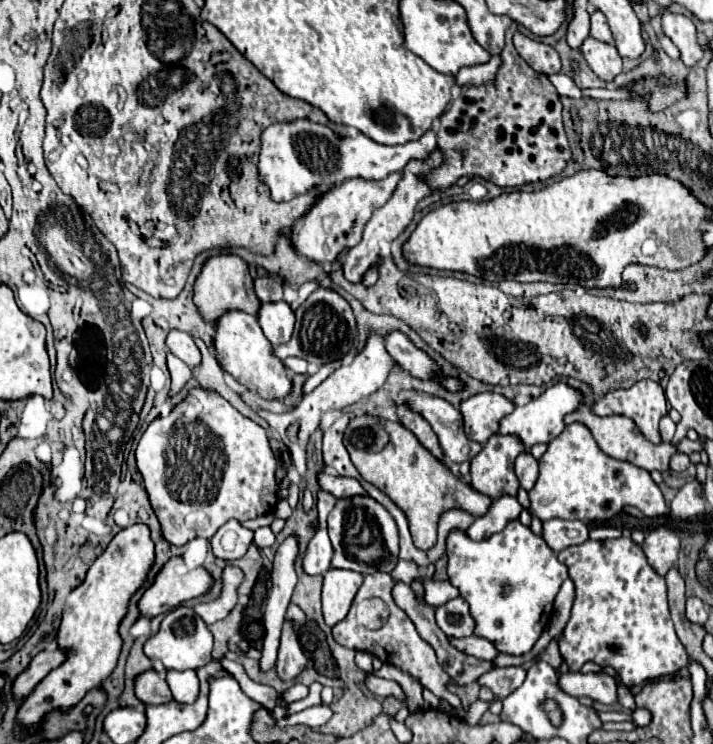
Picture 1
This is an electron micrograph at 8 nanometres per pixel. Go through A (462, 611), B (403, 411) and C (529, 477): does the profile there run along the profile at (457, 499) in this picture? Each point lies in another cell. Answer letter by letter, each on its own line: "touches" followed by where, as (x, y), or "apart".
A: apart
B: touches (419, 441)
C: apart

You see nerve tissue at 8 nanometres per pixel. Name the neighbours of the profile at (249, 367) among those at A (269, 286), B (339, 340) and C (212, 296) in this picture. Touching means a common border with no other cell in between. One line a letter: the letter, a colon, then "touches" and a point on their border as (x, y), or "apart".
A: apart
B: touches (277, 355)
C: touches (231, 311)

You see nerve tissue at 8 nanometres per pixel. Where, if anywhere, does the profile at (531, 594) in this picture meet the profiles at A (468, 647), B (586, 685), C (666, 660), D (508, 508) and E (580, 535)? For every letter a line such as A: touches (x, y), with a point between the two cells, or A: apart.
A: touches (488, 641)
B: apart
C: touches (563, 563)
D: touches (491, 535)
E: touches (548, 545)

